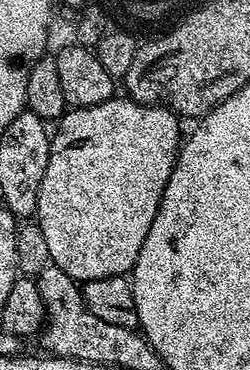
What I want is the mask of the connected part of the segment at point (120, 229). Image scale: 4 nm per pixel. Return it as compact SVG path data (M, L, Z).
M113 96L109 100L89 108L77 106L68 109L63 117L58 119L57 125L51 134L49 164L45 168L44 178L41 179L41 192L37 200L37 221L41 232L45 232L45 244L49 248L49 256L54 266L64 270L68 276L74 278L80 284L89 280L101 280L109 276L117 276L118 274L130 275L137 256L141 252L141 244L145 244L145 236L149 236L149 228L153 228L153 220L157 216L157 208L161 204L165 184L169 184L169 176L175 167L175 158L179 154L181 145L179 122L181 123L180 115L166 105L146 106L140 102L134 102L132 98L126 96Z

